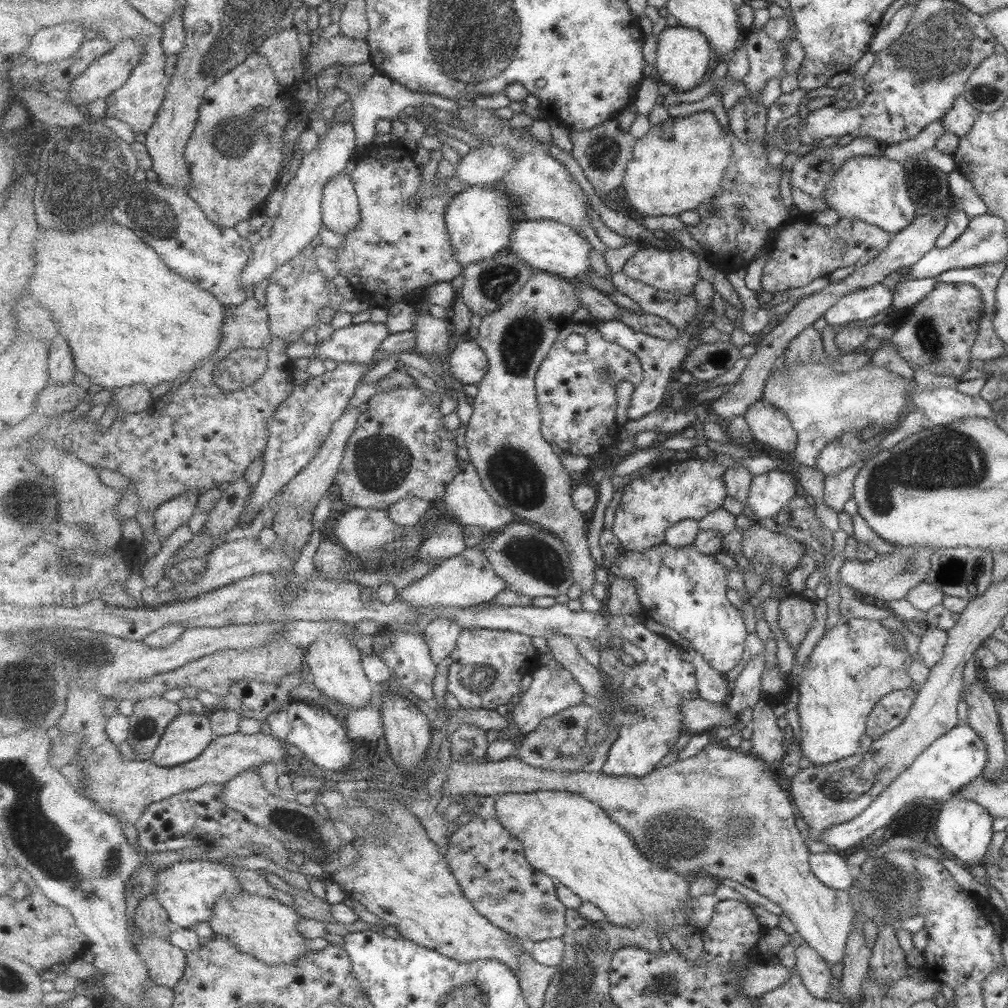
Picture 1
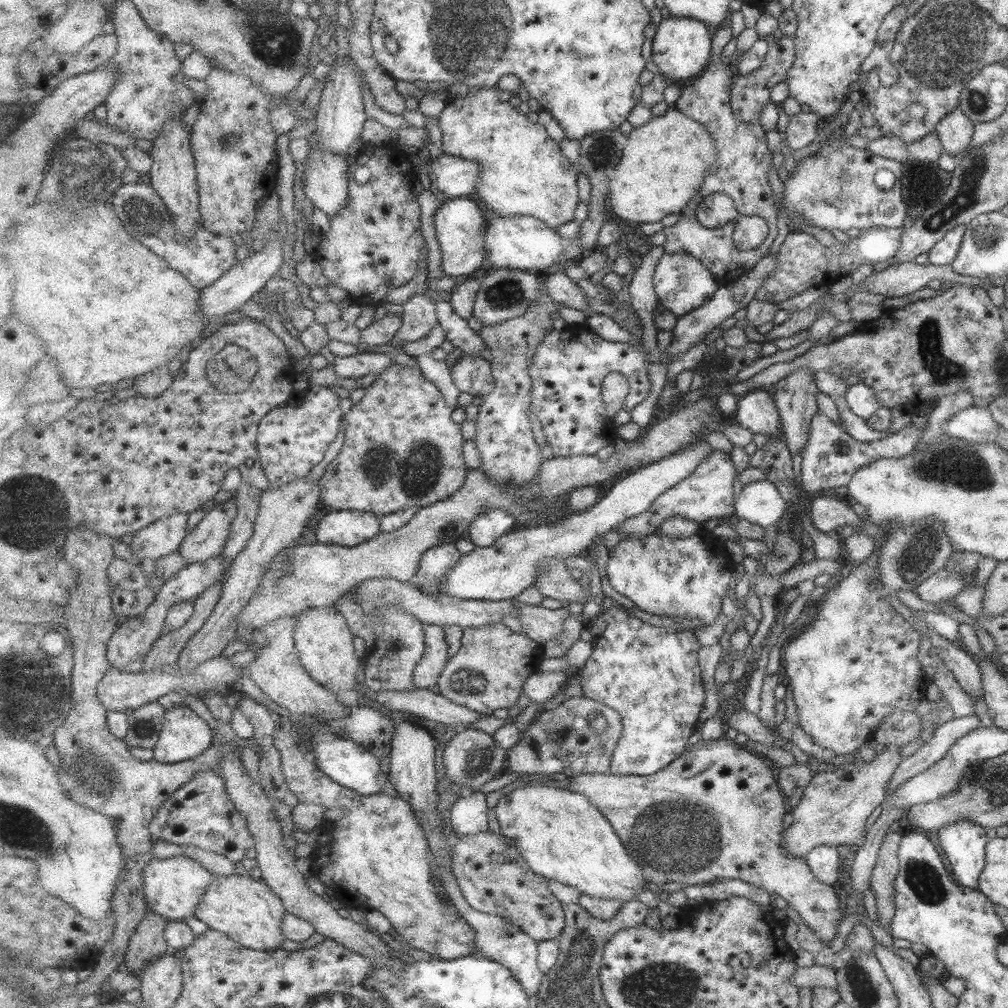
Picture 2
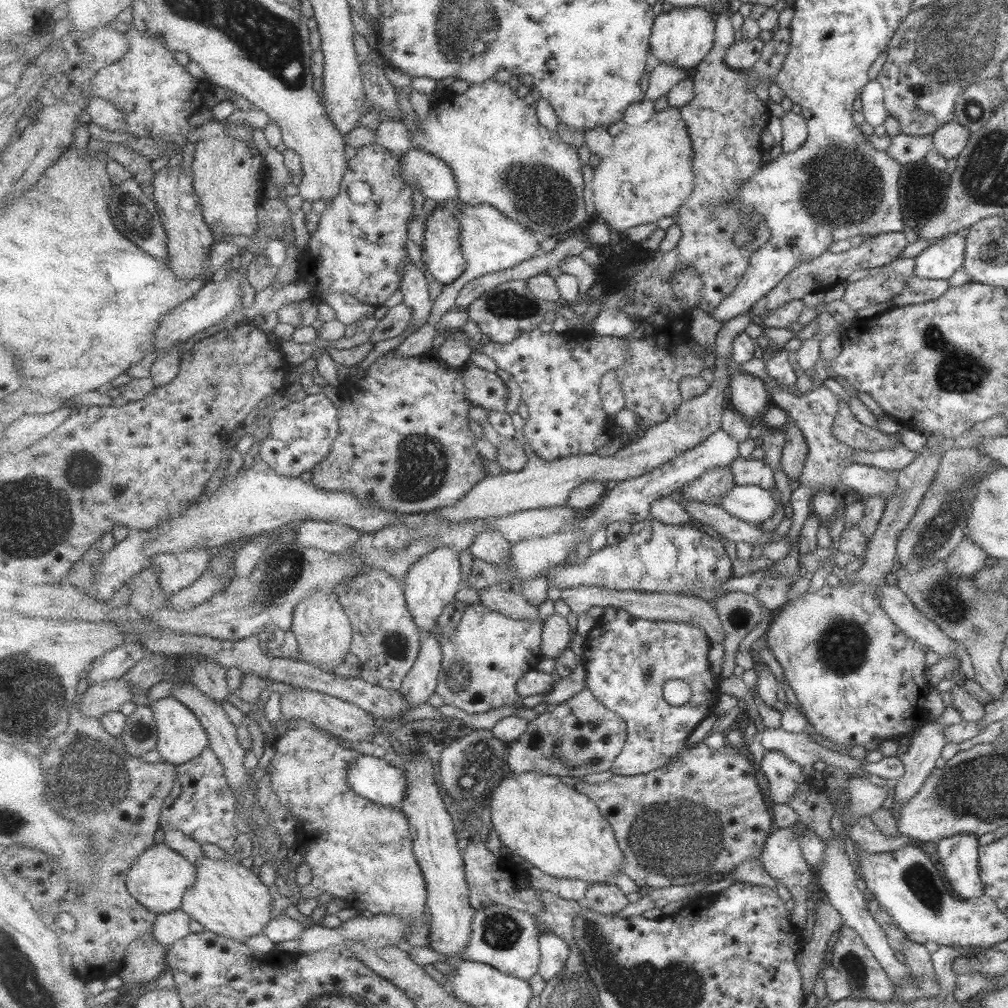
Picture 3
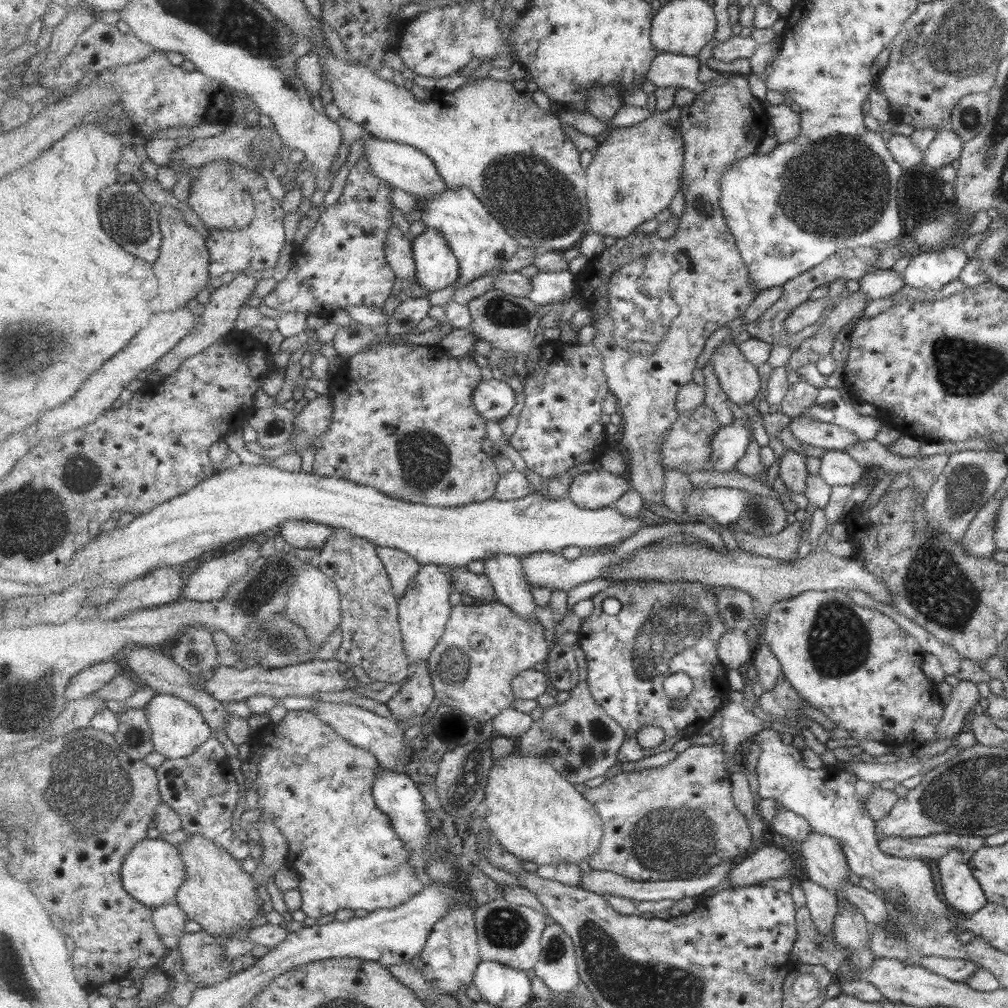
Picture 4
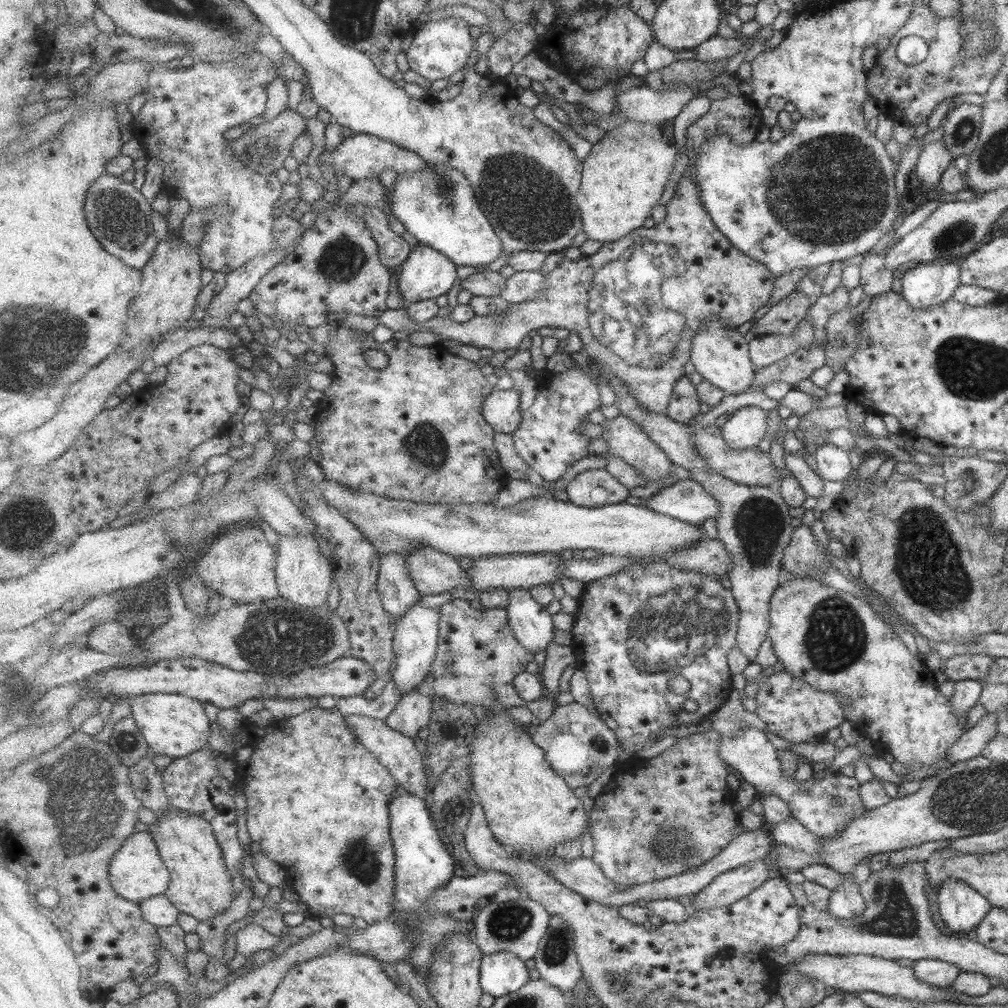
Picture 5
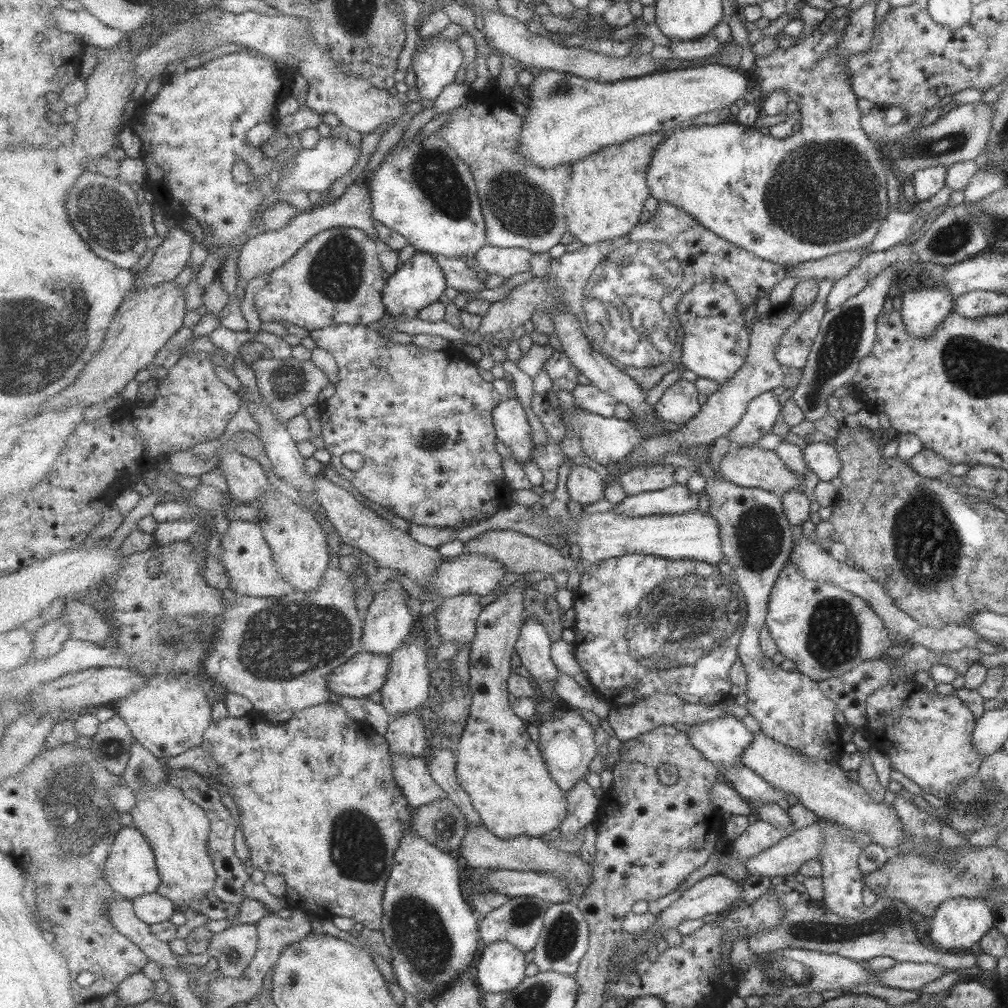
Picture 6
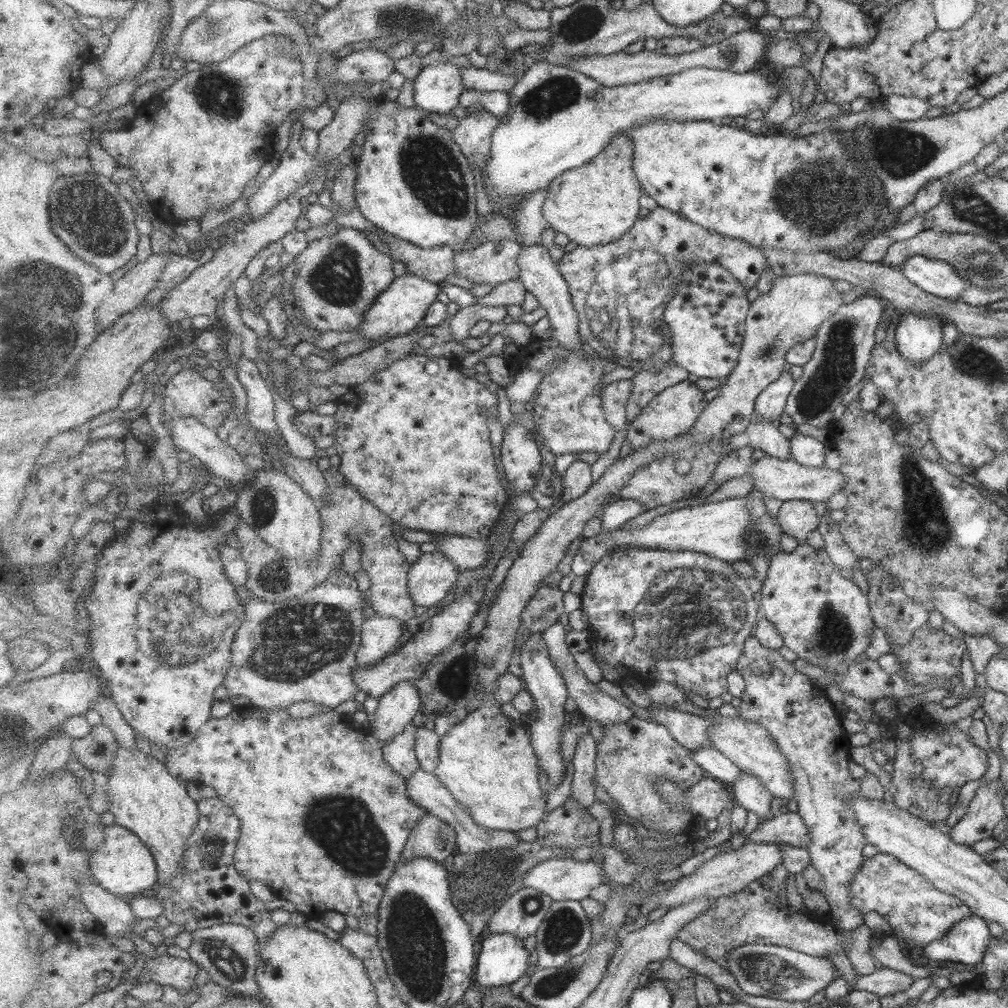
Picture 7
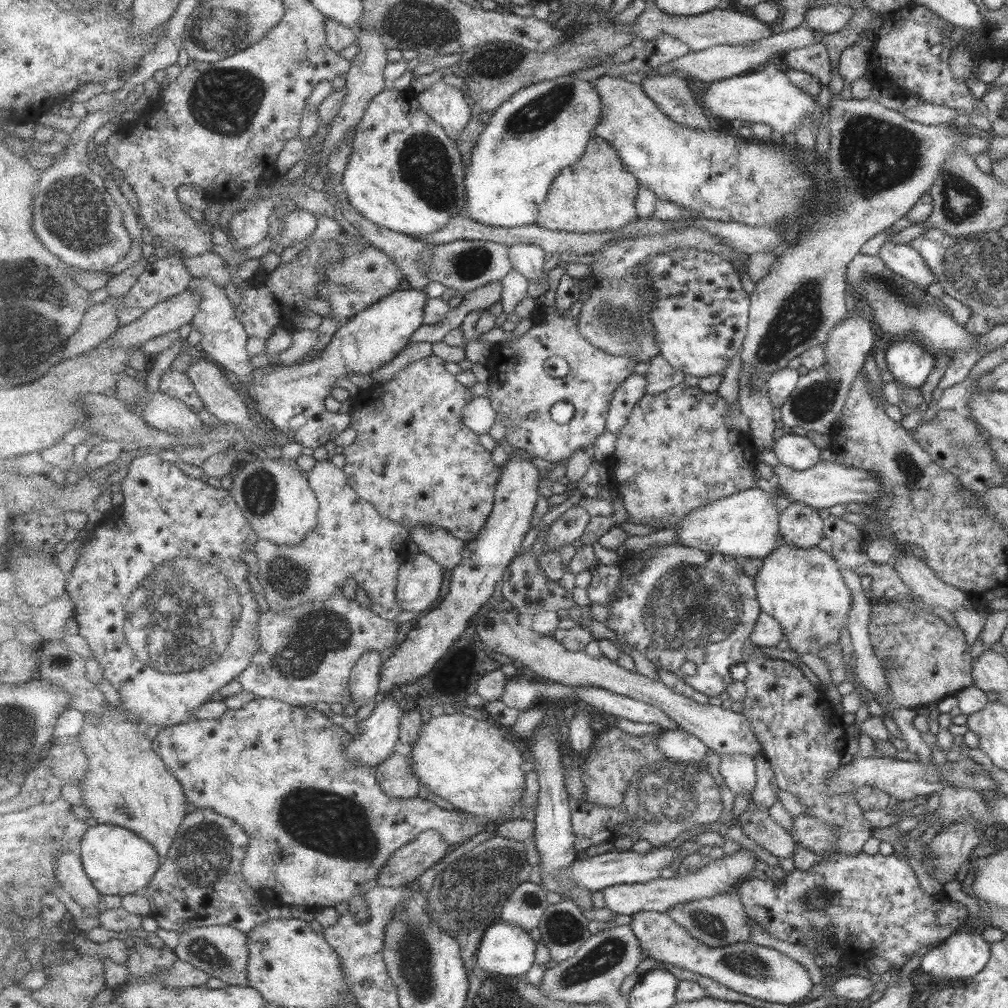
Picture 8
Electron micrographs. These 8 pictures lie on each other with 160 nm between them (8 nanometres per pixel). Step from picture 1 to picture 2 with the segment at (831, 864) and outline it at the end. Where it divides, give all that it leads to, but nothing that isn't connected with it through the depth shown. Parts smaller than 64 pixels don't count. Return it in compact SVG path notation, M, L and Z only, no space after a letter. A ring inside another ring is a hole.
M819 845L809 850L804 861L816 875L816 879L825 884L836 886L840 878L840 860L836 847Z

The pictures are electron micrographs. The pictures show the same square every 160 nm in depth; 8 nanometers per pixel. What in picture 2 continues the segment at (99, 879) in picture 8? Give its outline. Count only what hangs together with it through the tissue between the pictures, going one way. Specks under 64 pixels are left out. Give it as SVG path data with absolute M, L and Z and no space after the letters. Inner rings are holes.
M185 854L163 860L153 857L142 872L148 908L171 921L183 921L183 918L189 914L194 916L196 908L200 905L205 891L214 878L212 871Z

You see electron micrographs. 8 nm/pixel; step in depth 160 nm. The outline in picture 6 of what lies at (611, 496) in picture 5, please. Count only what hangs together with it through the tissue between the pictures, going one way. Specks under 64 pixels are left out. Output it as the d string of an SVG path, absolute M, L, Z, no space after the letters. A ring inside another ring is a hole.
M576 464L570 469L567 480L567 492L570 498L586 505L603 499L605 481L589 466Z

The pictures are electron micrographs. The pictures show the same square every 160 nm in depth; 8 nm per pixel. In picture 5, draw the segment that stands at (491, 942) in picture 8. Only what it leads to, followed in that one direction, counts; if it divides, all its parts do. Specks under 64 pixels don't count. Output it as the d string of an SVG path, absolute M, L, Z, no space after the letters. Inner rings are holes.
M509 952L484 955L480 981L484 992L498 999L523 989L530 981L529 968L522 958Z

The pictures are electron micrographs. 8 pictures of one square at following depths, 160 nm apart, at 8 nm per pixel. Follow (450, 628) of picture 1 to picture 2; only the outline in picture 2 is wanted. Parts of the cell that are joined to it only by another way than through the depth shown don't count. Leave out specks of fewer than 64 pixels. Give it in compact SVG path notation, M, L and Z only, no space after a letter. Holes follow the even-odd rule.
M424 625L426 647L424 658L416 670L416 689L431 689L438 685L441 674L449 662L449 644L445 642L445 630L442 626Z

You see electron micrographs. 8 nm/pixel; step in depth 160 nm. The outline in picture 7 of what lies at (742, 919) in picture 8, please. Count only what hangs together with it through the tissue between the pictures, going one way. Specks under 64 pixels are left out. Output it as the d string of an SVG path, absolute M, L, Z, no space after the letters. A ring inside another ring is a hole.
M781 863L769 874L758 878L749 886L746 886L740 893L718 898L705 912L702 912L694 921L686 924L678 938L686 943L693 950L700 952L703 956L709 956L719 966L726 968L726 958L731 950L749 944L776 945L791 947L802 954L813 957L825 957L831 954L845 954L847 946L851 944L849 930L843 930L832 925L830 914L797 912L792 906L785 907L779 903L779 890L785 890L784 884L789 876L787 867Z

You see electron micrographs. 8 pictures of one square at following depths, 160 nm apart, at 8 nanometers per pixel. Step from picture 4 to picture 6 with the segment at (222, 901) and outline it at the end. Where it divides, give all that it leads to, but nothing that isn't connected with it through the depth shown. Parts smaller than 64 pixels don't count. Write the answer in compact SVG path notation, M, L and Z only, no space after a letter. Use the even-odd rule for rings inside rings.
M167 779L154 787L139 789L135 797L136 805L129 813L134 826L148 838L156 854L161 877L158 892L170 898L177 906L197 897L206 897L218 876L208 851L212 820L205 810L189 801L185 793Z

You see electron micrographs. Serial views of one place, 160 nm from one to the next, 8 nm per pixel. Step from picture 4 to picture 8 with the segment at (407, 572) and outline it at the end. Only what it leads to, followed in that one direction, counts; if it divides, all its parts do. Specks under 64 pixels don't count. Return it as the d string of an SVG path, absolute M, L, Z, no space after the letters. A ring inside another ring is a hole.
M370 650L361 656L351 677L353 708L372 702L373 698L382 692L380 683L384 662L385 658L381 652L376 650Z

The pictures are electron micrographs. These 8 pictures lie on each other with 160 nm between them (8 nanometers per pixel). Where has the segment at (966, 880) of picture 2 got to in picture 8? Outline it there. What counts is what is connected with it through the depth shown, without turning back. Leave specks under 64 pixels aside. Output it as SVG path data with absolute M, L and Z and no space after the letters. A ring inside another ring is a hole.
M969 931L953 933L920 957L920 971L923 979L945 978L963 984L988 964L990 951L980 932L978 935Z

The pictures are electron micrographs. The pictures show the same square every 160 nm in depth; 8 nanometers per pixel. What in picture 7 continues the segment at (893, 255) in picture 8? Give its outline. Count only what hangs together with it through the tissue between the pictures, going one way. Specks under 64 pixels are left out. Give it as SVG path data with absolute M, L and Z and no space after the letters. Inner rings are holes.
M923 256L907 258L899 270L911 284L942 299L956 299L959 292L970 286L949 265Z

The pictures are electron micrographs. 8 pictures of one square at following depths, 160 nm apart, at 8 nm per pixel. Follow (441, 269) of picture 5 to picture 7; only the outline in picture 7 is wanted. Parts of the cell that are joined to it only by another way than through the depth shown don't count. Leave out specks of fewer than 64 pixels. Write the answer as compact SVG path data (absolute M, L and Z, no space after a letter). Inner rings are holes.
M407 271L403 276L397 277L395 282L381 294L377 302L368 310L365 322L357 331L363 335L363 339L377 341L372 346L393 338L401 339L423 325L430 306L437 300L441 291L440 283L431 282L427 278L421 278L420 275Z

